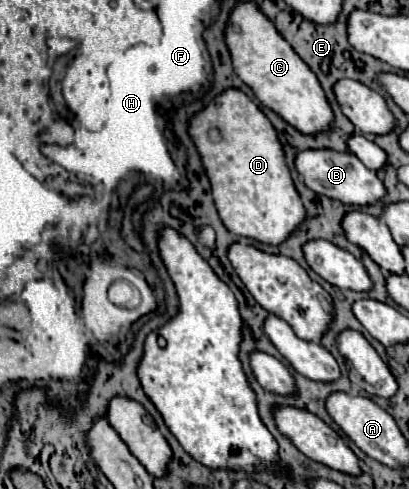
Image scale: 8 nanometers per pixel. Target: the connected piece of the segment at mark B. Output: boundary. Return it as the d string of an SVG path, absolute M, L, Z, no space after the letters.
M305 149L295 157L295 169L311 191L349 205L375 203L385 195L385 187L377 179L375 171L367 169L353 153L341 153L333 149Z

